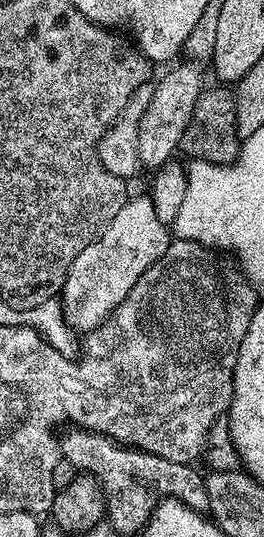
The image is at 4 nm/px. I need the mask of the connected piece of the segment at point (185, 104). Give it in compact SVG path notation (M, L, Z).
M178 63L170 68L172 71L160 83L154 84L155 92L149 101L149 109L145 109L145 115L139 122L137 145L139 161L144 168L158 169L174 156L171 155L174 151L180 150L179 142L185 131L185 125L191 120L193 109L205 90L203 75L199 72L198 65Z

